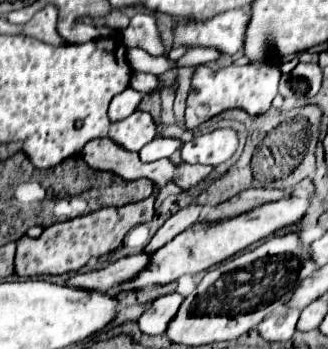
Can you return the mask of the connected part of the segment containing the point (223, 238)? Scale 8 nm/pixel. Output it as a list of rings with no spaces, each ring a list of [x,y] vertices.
[[[281,198],[275,202],[267,202],[263,206],[257,206],[257,210],[249,210],[245,214],[239,214],[237,218],[229,218],[225,222],[195,222],[191,228],[175,236],[169,244],[153,252],[149,258],[149,264],[137,278],[129,282],[121,282],[117,286],[119,292],[129,292],[129,290],[141,290],[147,284],[169,284],[179,280],[183,274],[197,274],[201,270],[209,270],[211,266],[231,258],[233,254],[245,250],[247,246],[255,244],[261,238],[271,236],[283,226],[289,226],[297,222],[309,208],[309,200],[305,198]]]

